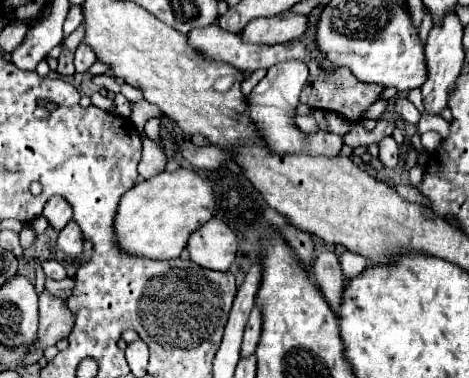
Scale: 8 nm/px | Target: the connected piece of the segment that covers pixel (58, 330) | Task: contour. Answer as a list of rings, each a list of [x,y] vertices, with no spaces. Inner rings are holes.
[[[48,291],[40,293],[40,343],[34,349],[46,349],[56,341],[66,339],[74,327],[74,313],[66,303]]]

